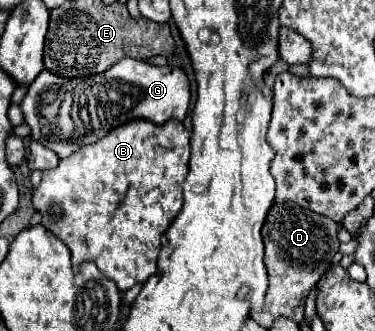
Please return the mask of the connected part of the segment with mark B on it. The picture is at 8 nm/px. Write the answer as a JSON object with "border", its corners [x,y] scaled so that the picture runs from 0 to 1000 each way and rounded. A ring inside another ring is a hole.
{"border":[[[349,363],[296,393],[253,435],[221,441],[163,483],[147,514],[115,520],[115,544],[88,580],[88,622],[115,653],[109,683],[179,737],[200,822],[211,822],[221,792],[253,792],[264,822],[301,846],[323,882],[381,858],[419,816],[429,713],[488,628],[483,556],[504,514],[504,465],[509,393],[477,363],[451,363],[435,381],[413,381],[392,363]]]}

